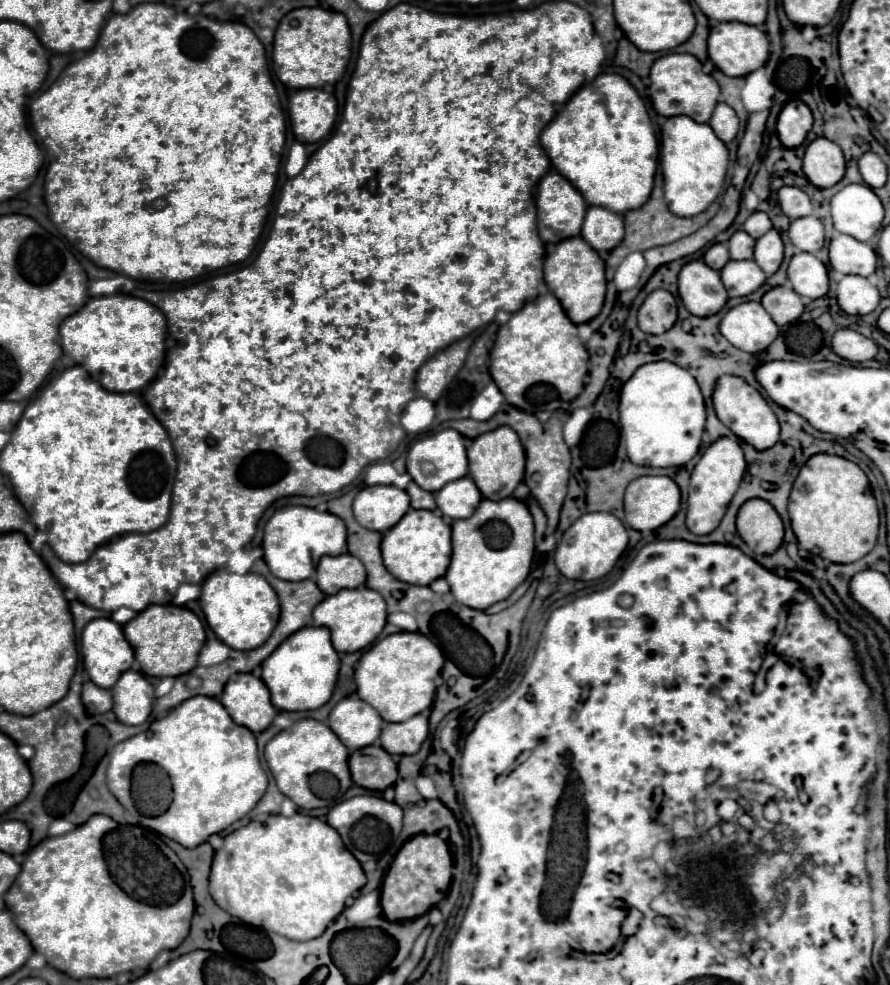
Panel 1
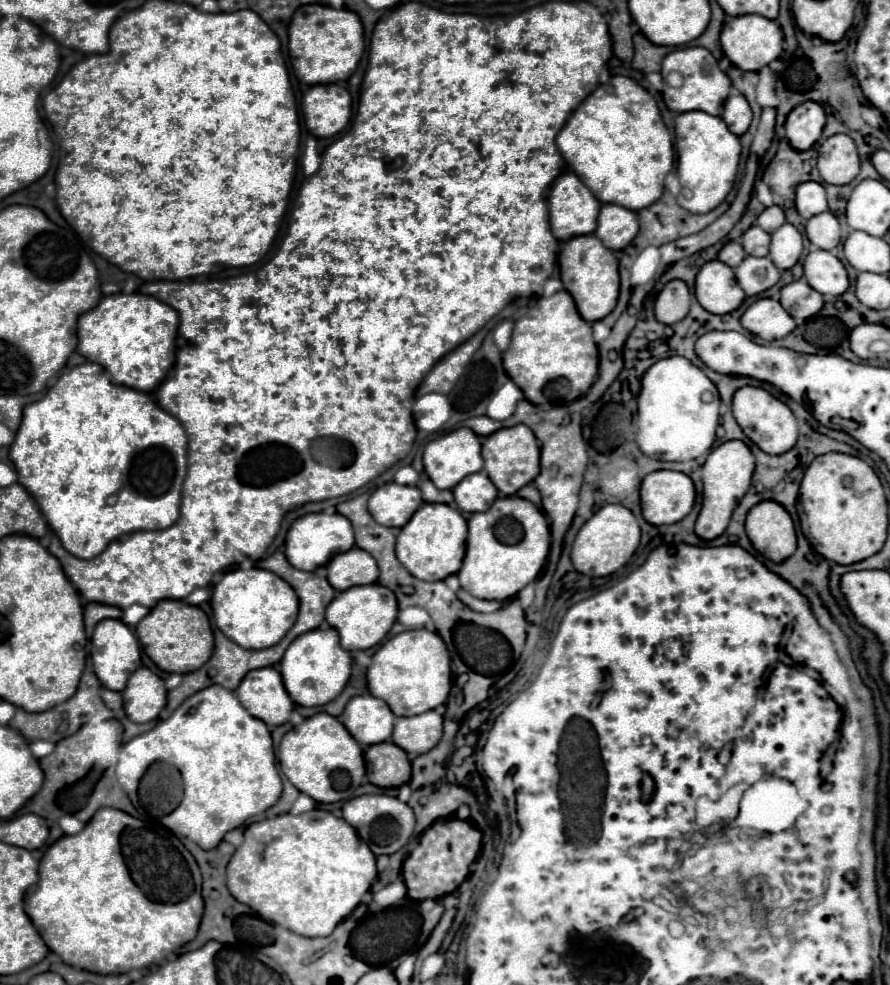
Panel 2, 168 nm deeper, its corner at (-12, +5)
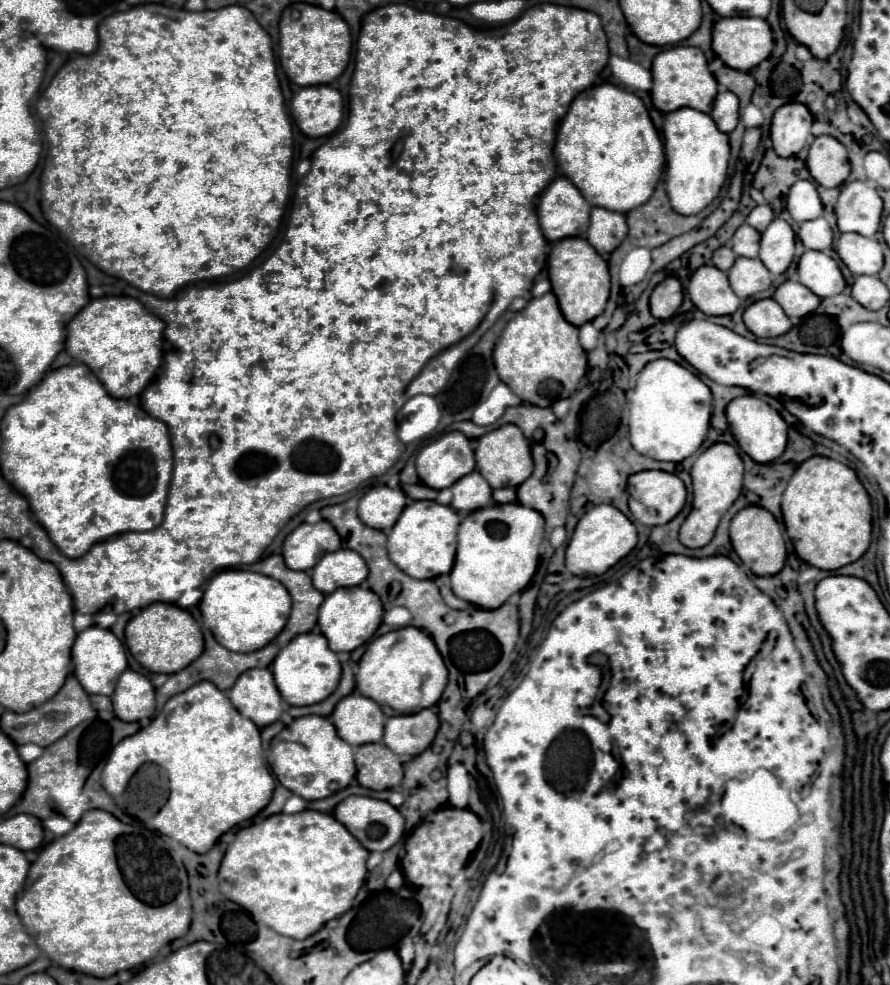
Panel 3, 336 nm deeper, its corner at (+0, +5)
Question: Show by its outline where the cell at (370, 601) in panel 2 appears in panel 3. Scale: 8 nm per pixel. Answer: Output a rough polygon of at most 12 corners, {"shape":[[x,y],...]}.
{"shape":[[367,585],[337,589],[317,625],[335,653],[367,643],[383,603]]}

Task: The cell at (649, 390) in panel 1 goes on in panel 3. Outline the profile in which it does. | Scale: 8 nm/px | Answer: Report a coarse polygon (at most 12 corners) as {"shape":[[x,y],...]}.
{"shape":[[671,359],[633,387],[629,441],[681,463],[707,437],[711,391]]}

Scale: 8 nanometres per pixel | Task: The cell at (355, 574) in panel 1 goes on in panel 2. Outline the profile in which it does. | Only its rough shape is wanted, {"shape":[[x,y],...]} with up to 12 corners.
{"shape":[[349,549],[327,565],[337,591],[375,583],[379,567],[363,549]]}

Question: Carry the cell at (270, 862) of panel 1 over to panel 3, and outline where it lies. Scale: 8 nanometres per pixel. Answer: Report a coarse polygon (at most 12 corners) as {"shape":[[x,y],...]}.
{"shape":[[319,811],[237,831],[219,889],[301,941],[351,909],[369,851]]}

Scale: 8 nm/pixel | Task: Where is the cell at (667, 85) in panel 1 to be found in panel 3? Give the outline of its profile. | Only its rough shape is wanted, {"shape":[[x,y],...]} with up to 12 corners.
{"shape":[[675,45],[653,59],[659,111],[711,113],[717,81],[699,47]]}

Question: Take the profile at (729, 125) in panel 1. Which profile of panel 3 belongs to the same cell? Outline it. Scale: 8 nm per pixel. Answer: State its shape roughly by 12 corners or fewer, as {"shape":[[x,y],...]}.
{"shape":[[729,91],[715,97],[711,117],[723,133],[739,123],[739,99]]}

